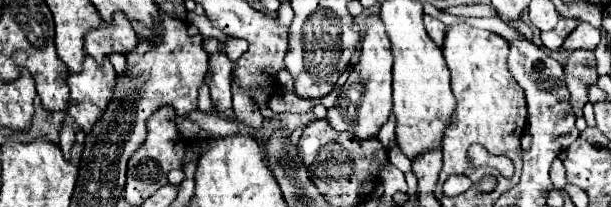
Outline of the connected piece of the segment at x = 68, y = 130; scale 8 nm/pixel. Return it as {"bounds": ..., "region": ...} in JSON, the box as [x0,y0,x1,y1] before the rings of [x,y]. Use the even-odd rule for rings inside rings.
{"bounds":[61,56,117,160],"region":[[[91,56],[85,58],[83,62],[83,72],[81,74],[71,74],[67,78],[67,84],[69,84],[69,90],[71,90],[71,102],[69,102],[69,110],[65,112],[67,118],[65,118],[65,124],[61,128],[61,152],[63,156],[69,160],[69,150],[71,146],[75,144],[75,134],[77,130],[83,130],[85,134],[91,134],[93,126],[97,124],[97,120],[101,120],[103,112],[107,110],[109,102],[113,100],[113,88],[115,88],[115,82],[117,82],[117,76],[115,76],[115,70],[109,62],[109,58],[105,58],[103,62],[103,68],[99,68],[95,64],[95,60]]]}

